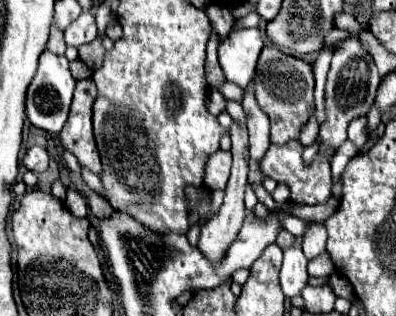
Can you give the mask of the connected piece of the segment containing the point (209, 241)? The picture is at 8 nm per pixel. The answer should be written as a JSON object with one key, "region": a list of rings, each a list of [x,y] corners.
{"region":[[[238,123],[232,125],[230,129],[230,137],[232,137],[232,157],[234,157],[234,163],[232,163],[232,175],[230,175],[230,181],[228,181],[228,187],[226,187],[226,195],[224,195],[224,203],[222,203],[222,209],[220,213],[210,219],[208,223],[202,223],[200,225],[200,237],[198,237],[198,249],[210,259],[210,261],[218,261],[224,257],[228,245],[234,241],[234,237],[238,235],[240,227],[242,227],[242,221],[244,221],[244,189],[246,189],[246,173],[248,173],[248,131],[242,129]]]}

